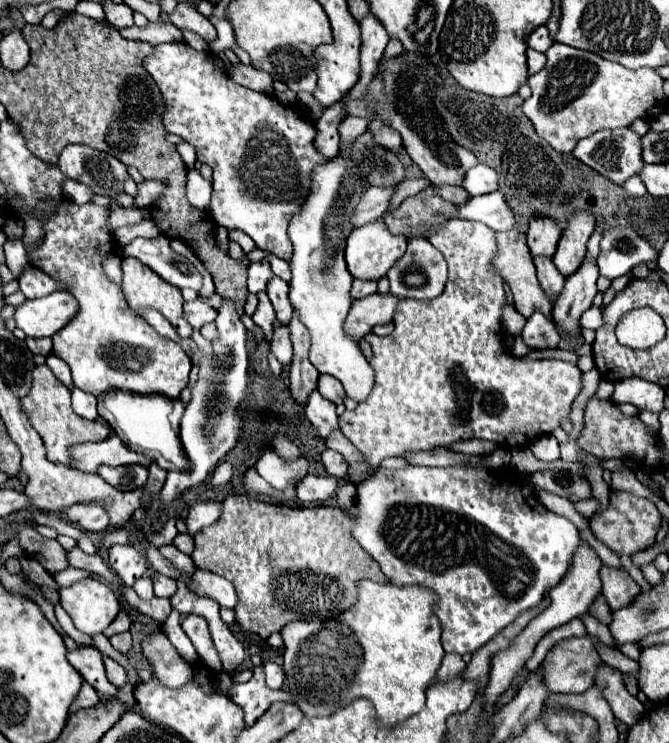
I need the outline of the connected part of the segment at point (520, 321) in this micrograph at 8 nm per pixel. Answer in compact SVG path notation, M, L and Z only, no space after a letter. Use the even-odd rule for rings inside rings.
M507 304L507 308L503 310L503 326L513 338L517 338L525 326L525 318L511 304Z

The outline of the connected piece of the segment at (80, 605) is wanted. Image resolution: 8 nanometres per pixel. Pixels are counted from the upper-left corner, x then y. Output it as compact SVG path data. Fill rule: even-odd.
M85 578L69 588L61 588L59 596L77 630L89 636L103 632L121 612L113 590L97 578Z

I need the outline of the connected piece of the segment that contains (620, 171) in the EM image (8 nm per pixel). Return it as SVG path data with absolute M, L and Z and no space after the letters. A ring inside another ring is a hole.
M619 128L619 130L601 130L597 134L591 134L589 138L583 138L581 142L577 142L575 146L575 158L581 160L583 164L591 166L595 172L599 172L605 178L611 178L611 182L615 184L623 184L627 178L635 176L643 162L641 162L641 136L637 132L633 132L631 128Z

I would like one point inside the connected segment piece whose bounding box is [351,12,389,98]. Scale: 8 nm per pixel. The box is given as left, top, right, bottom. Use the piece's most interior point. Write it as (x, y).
(374, 37)

